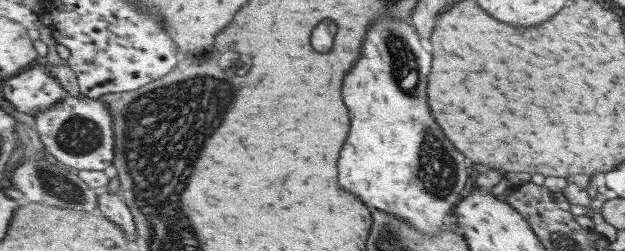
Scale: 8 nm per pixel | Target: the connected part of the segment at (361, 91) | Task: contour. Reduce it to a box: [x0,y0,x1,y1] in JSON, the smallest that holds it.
[340,17,472,233]

